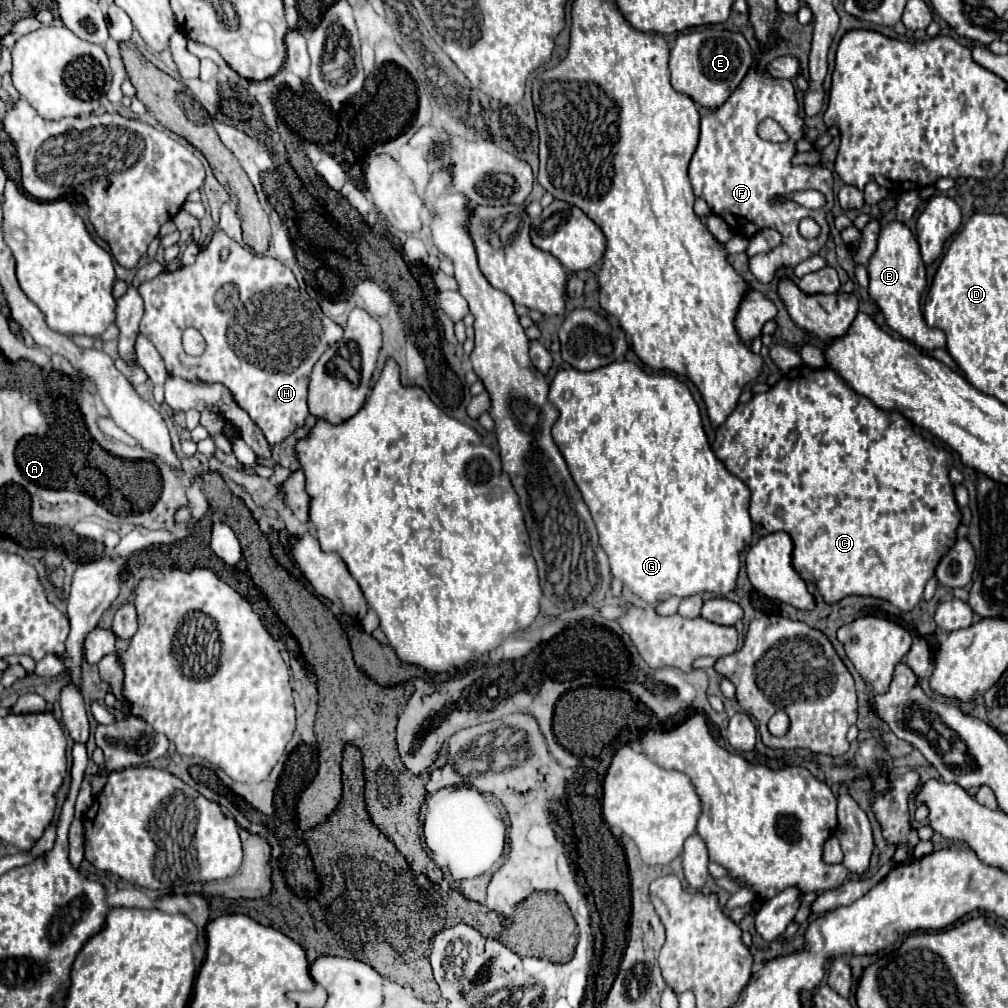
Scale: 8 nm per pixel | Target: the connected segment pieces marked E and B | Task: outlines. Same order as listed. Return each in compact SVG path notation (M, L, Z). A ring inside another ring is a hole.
M713 28L679 34L675 46L671 48L669 60L671 86L703 108L719 108L745 78L753 66L753 60L755 56L743 34Z
M891 220L881 226L877 248L867 264L869 272L869 296L877 302L877 306L883 310L887 324L897 330L903 338L913 342L917 348L923 350L935 350L945 348L945 334L941 330L929 328L923 320L919 298L925 290L927 276L925 276L925 264L919 254L919 244L911 230L897 220Z

